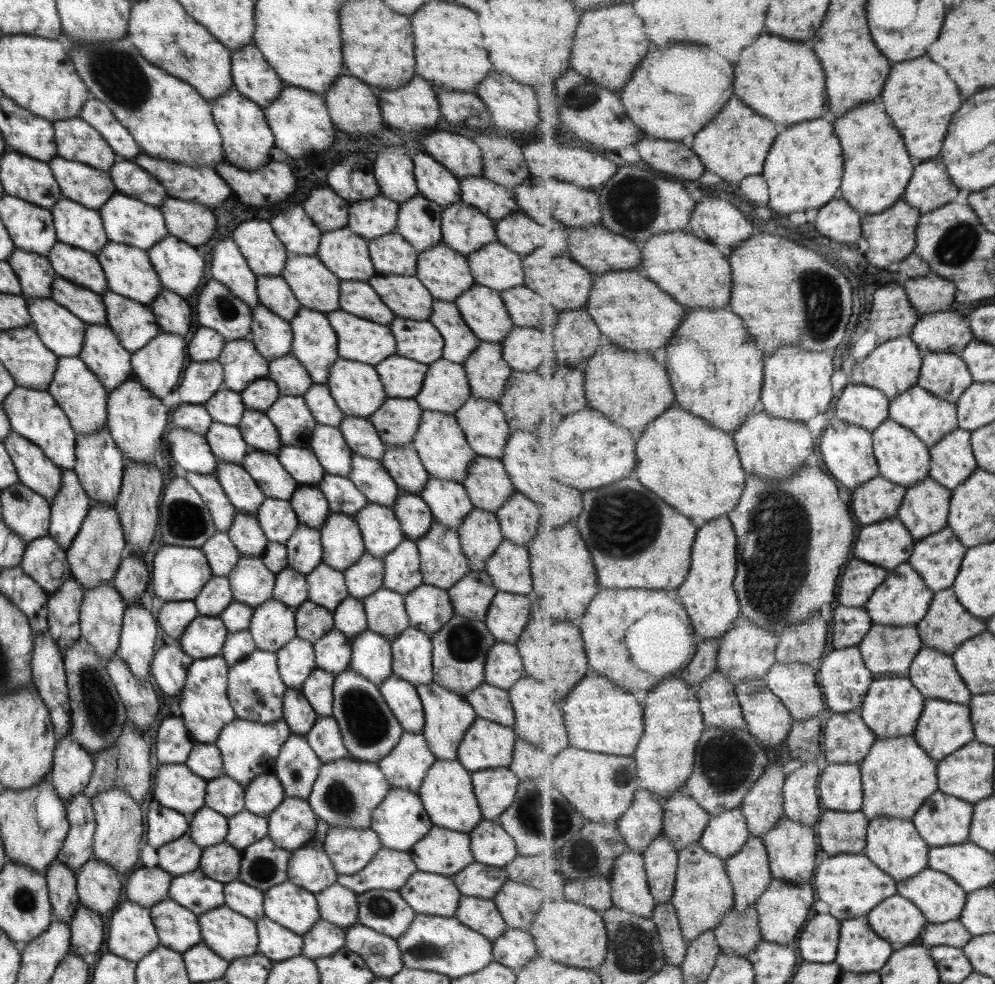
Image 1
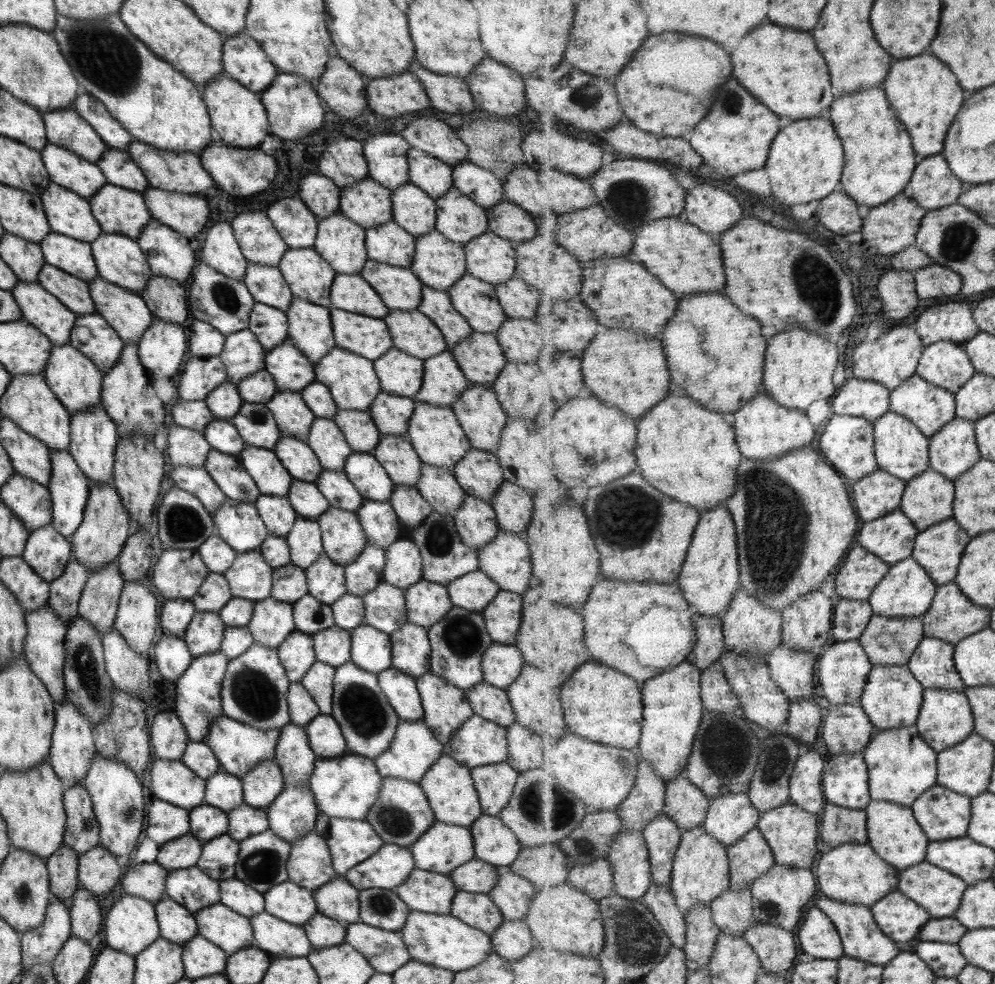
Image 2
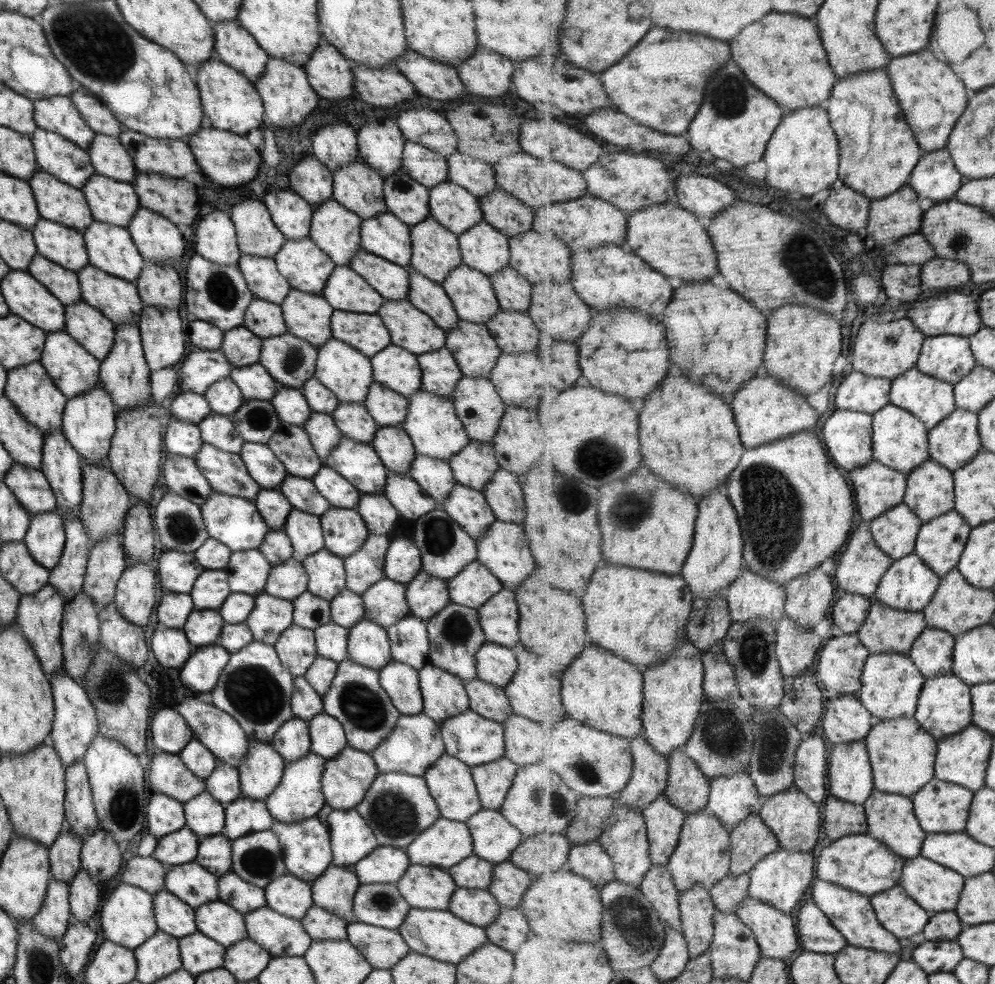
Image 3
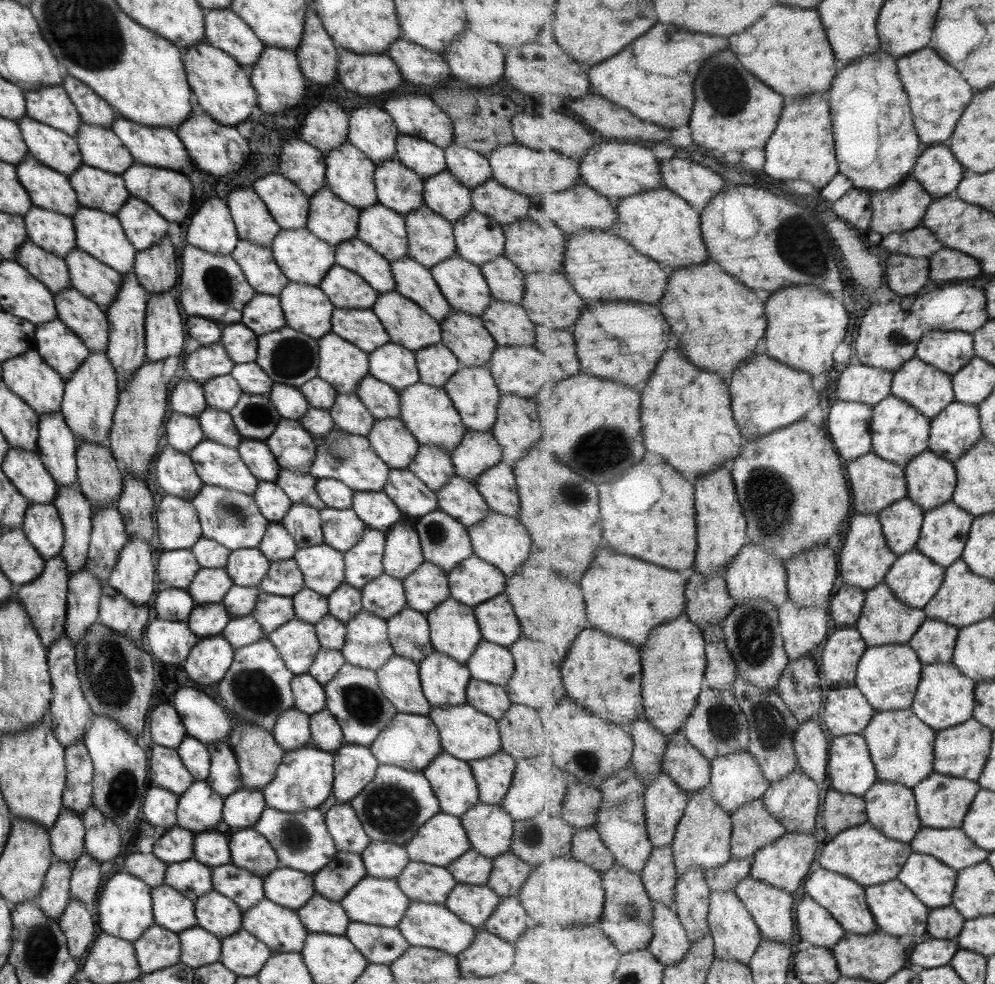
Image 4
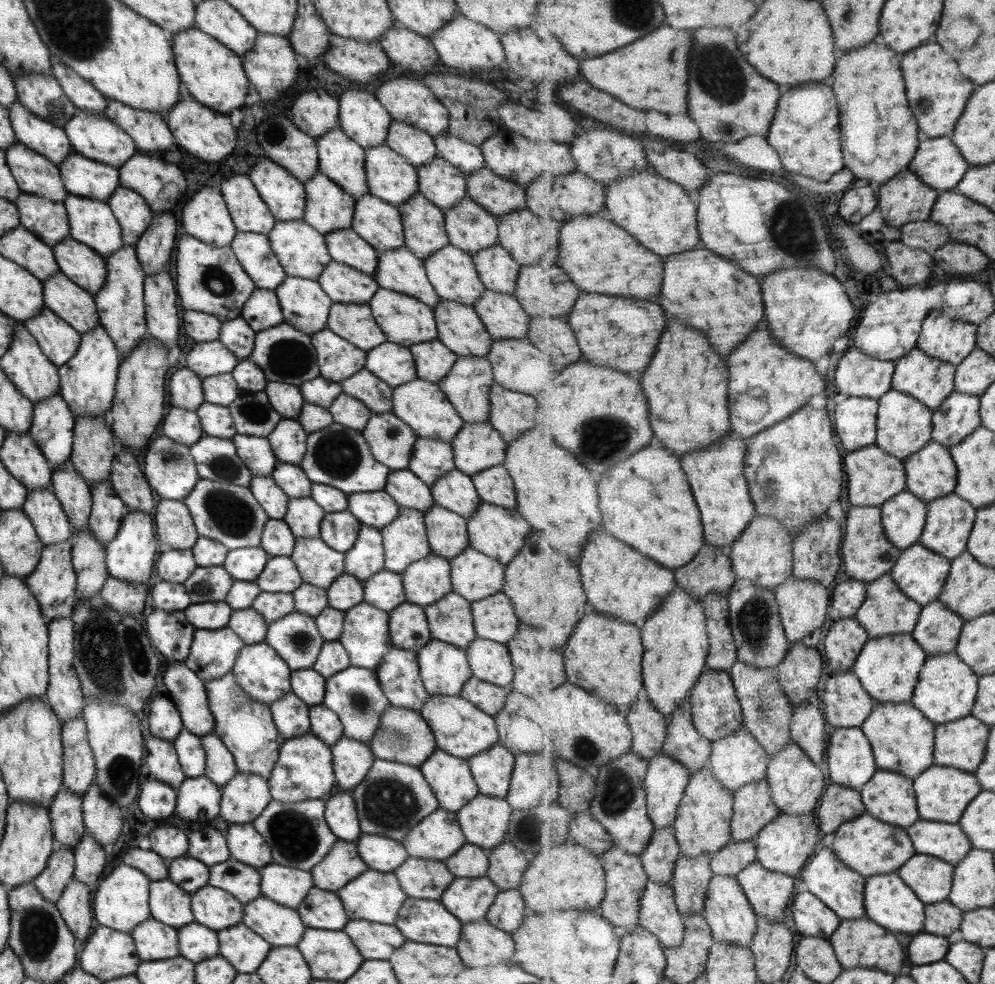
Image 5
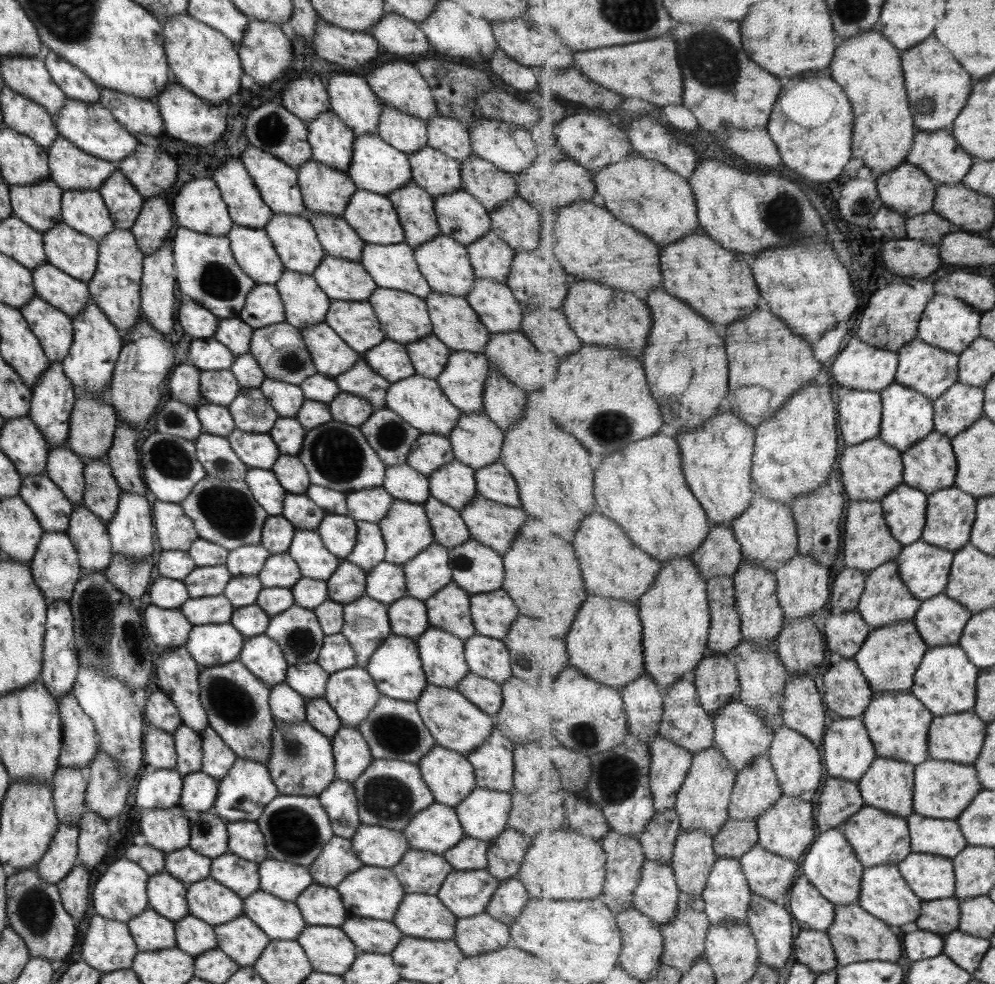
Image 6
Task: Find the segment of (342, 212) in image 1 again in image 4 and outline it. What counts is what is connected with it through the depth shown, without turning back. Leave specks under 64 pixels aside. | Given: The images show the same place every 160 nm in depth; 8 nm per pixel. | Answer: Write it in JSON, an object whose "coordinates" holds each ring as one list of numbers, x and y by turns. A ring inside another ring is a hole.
{"coordinates":[[289,140,279,156,278,171,306,196,326,186,324,155,307,142]]}

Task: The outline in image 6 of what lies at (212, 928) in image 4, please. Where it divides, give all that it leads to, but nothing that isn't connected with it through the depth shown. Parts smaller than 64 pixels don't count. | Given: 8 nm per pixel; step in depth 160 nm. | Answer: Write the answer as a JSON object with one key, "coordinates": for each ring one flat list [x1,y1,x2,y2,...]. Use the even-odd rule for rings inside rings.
{"coordinates":[[211,877,186,885,189,915,209,926,219,926,242,916,242,898]]}

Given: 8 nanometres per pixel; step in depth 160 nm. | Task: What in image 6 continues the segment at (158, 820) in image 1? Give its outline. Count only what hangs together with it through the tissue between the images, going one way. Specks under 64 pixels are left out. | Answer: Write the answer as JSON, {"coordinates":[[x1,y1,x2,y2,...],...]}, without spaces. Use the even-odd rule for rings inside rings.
{"coordinates":[[173,768,143,773,135,788,135,805,140,810,175,808,181,788,182,777]]}

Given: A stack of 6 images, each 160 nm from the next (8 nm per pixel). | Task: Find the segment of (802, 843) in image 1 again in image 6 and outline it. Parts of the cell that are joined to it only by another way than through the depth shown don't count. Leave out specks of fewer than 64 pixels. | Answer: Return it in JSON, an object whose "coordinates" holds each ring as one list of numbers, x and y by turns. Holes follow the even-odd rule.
{"coordinates":[[783,725,774,734,771,748,768,750,773,768,780,779,780,785,786,796,796,797,803,801,810,802,817,794,821,782,823,782,823,762,819,756,819,750,811,738,807,738,800,731]]}

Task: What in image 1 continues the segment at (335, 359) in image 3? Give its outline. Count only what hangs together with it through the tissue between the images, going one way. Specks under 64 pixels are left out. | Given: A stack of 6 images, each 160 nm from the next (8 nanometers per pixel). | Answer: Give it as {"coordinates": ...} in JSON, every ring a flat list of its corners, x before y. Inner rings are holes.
{"coordinates":[[337,358,337,361,329,367,325,386,345,417,368,418,385,402,387,397,373,366,348,359]]}

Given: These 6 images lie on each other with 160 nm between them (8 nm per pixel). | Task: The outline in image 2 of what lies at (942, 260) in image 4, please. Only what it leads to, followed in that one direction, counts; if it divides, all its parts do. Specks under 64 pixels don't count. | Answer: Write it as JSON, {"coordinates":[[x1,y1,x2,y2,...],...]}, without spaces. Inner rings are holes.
{"coordinates":[[933,263,916,271,916,291,921,299,960,294,964,278,952,268]]}

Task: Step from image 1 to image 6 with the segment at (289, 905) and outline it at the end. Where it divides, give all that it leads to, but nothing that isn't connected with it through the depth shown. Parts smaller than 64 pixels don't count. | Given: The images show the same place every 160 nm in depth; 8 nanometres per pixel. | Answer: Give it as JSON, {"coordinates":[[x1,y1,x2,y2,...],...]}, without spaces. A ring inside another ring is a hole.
{"coordinates":[[268,857,258,864,257,874,258,889,285,902,295,902,297,895,313,883,308,867]]}

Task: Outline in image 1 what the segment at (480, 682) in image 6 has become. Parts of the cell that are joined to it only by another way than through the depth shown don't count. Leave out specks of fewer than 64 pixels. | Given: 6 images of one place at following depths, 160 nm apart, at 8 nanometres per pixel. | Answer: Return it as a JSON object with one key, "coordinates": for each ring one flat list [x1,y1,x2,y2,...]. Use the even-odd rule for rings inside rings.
{"coordinates":[[483,682,468,692,464,699,477,717,496,722,501,726,513,726,514,710,506,690]]}

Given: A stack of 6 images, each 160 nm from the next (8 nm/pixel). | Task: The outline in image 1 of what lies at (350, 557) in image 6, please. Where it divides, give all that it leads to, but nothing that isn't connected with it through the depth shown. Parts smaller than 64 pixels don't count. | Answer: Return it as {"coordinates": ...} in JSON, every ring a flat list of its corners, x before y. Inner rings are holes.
{"coordinates":[[363,553,342,573,349,597,361,600,383,586,382,559]]}

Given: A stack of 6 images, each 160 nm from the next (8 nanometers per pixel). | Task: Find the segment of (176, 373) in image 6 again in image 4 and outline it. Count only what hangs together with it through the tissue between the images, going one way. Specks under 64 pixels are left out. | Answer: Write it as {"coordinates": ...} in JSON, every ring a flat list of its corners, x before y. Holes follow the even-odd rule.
{"coordinates":[[183,377,170,392,169,406,172,412,197,419,207,407,202,385]]}

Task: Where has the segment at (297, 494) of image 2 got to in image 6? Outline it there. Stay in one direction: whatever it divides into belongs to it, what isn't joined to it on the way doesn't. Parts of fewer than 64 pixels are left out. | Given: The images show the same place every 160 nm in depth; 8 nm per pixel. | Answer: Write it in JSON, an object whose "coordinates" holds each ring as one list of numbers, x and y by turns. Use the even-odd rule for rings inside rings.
{"coordinates":[[278,455,271,467,271,472,281,488,289,494,303,495,310,485,307,471,298,459,298,455]]}

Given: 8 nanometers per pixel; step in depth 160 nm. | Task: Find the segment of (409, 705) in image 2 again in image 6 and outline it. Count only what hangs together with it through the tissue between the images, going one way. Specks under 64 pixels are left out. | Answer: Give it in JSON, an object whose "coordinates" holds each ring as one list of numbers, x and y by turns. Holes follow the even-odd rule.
{"coordinates":[[393,633,382,639,382,644,370,655,364,669,373,679,381,695,397,701,417,702,421,691,428,683,424,677,416,643,411,638,397,636]]}

